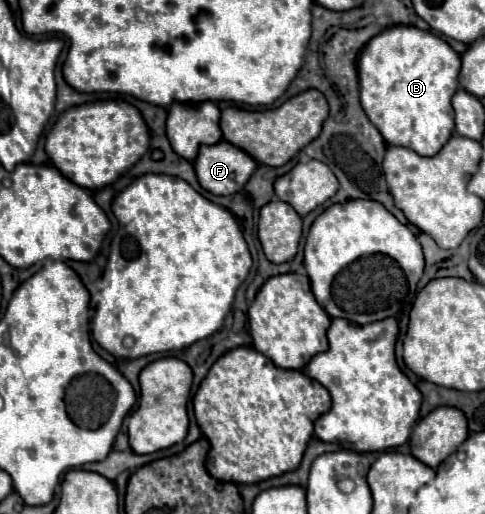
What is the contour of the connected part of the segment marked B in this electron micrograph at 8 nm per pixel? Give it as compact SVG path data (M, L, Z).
M391 26L373 36L359 54L361 106L389 146L405 146L419 156L435 156L453 136L451 98L459 88L459 54L431 32Z

